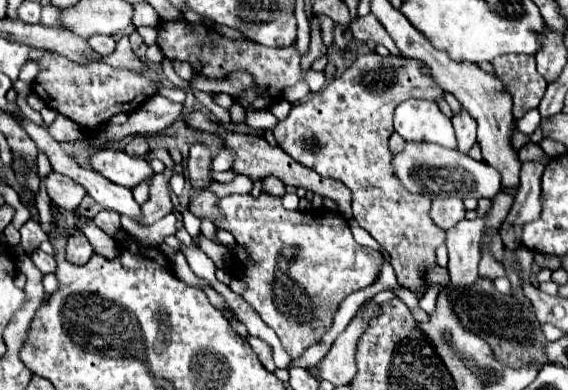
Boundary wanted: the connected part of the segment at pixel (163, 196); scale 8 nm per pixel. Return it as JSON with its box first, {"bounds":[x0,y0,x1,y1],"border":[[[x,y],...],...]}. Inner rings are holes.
{"bounds":[141,169,173,225],"border":[[[165,169],[164,172],[155,174],[151,179],[151,195],[149,195],[149,201],[145,205],[141,205],[143,213],[145,213],[145,225],[149,223],[155,223],[159,221],[161,217],[165,217],[167,213],[171,213],[173,209],[173,203],[171,203],[171,187],[169,187],[169,181],[171,178],[172,171],[166,171],[170,169]]]}

